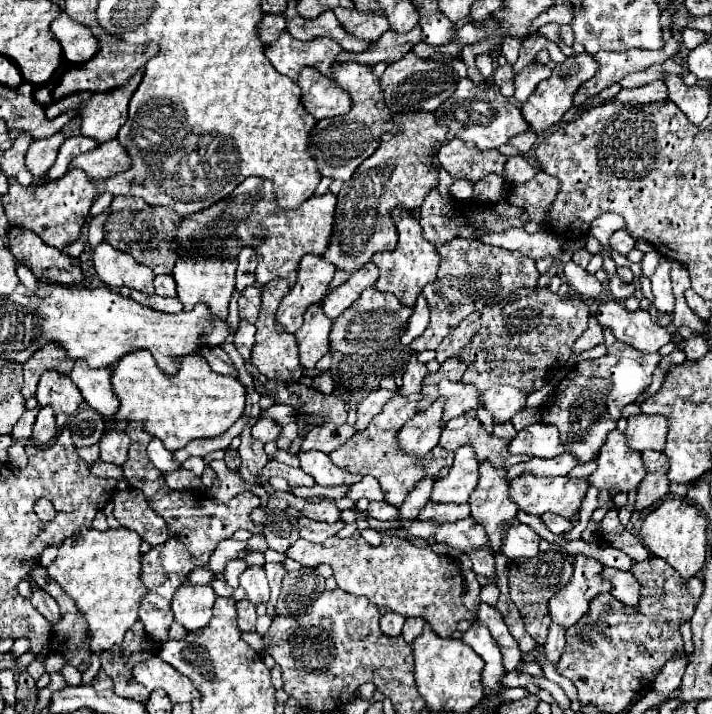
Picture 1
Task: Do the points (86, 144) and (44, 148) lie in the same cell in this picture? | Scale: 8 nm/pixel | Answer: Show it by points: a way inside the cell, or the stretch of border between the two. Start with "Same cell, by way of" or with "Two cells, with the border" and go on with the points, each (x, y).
Two cells, with the border (39, 181), (55, 164), (59, 149), (68, 138)

